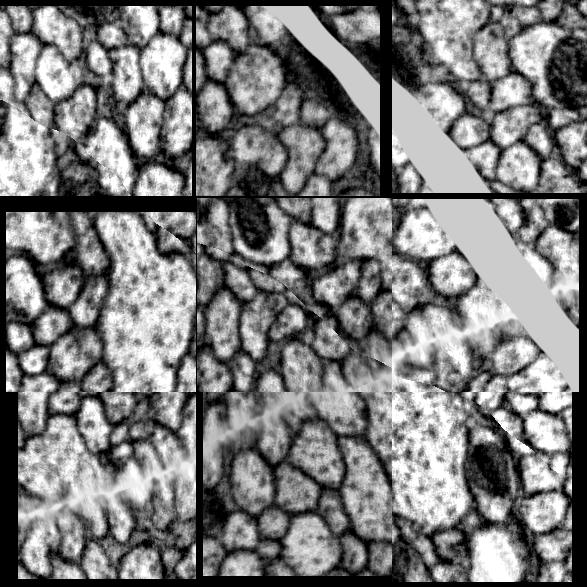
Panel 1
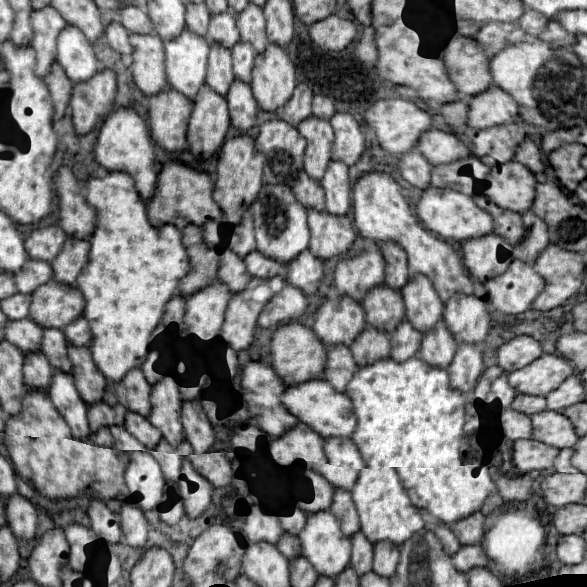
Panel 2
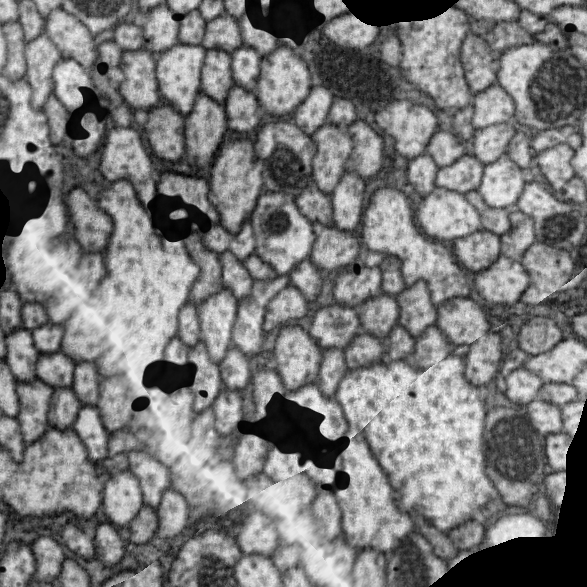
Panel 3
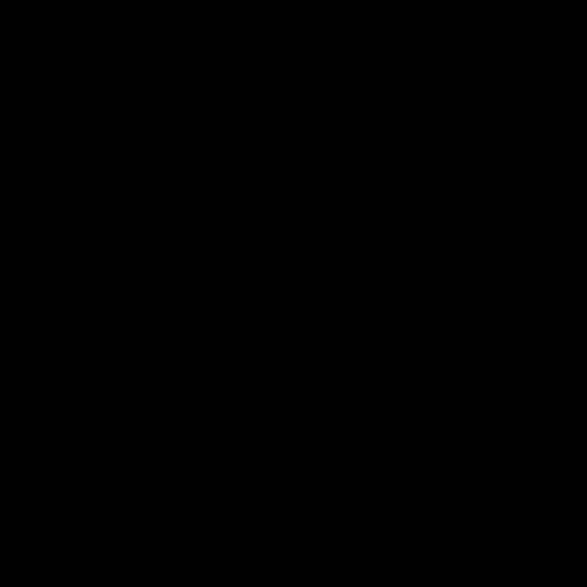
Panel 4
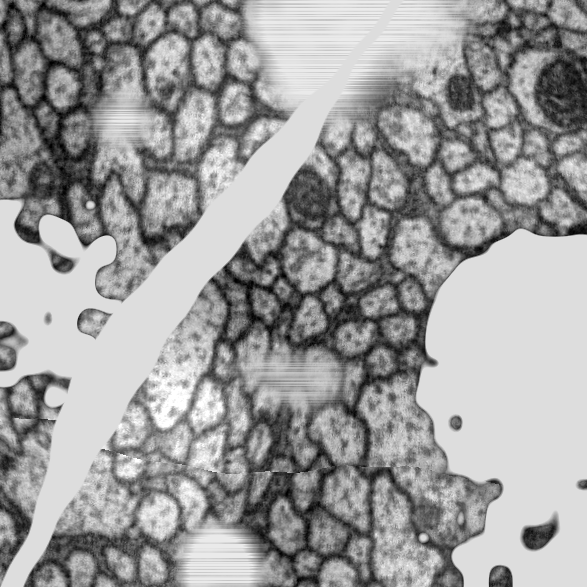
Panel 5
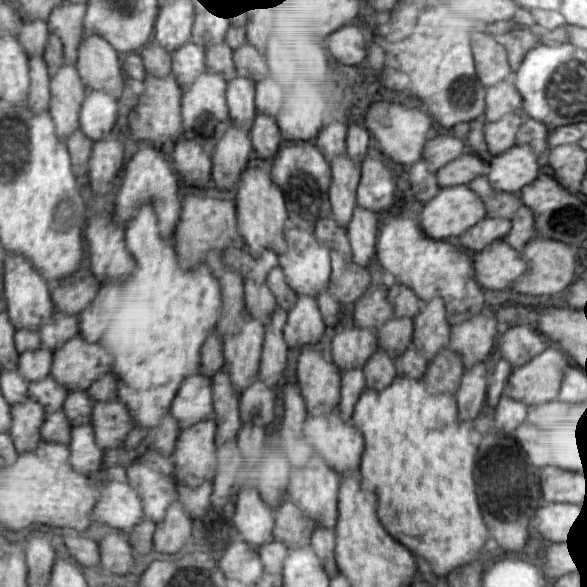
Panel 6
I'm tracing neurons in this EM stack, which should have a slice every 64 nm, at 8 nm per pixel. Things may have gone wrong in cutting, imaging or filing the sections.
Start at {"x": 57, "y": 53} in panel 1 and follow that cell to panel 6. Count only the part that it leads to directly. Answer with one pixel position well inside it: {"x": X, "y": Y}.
{"x": 98, "y": 121}

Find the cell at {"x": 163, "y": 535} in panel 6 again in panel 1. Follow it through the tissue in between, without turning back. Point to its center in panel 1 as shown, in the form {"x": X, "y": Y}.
{"x": 189, "y": 496}

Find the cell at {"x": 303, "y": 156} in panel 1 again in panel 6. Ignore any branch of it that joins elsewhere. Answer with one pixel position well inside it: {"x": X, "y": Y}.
{"x": 346, "y": 175}

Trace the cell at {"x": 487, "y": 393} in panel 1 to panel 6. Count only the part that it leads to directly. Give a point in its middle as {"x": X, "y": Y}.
{"x": 509, "y": 415}

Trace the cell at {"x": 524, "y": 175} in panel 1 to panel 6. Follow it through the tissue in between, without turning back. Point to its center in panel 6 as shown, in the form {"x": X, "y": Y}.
{"x": 513, "y": 169}

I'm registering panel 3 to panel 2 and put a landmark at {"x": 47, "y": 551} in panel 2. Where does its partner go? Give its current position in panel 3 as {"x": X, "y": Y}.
{"x": 14, "y": 554}

